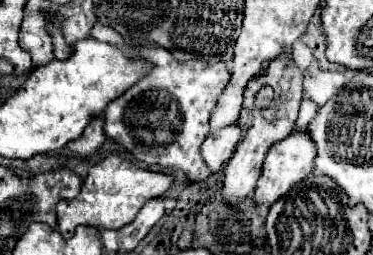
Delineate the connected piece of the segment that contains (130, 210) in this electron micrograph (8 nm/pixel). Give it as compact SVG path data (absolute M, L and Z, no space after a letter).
M108 156L100 164L92 166L86 180L82 182L82 190L74 200L62 200L58 202L58 232L64 238L70 238L76 230L76 226L96 226L96 228L112 228L118 230L126 224L130 224L140 208L150 198L162 198L164 192L172 186L174 176L142 170L136 164L128 162L120 156Z

